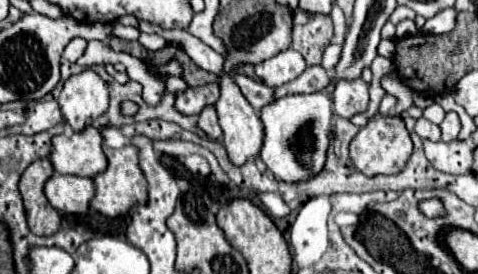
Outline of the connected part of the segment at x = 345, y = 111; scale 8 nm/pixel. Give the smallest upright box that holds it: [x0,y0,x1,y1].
[332,78,369,118]

